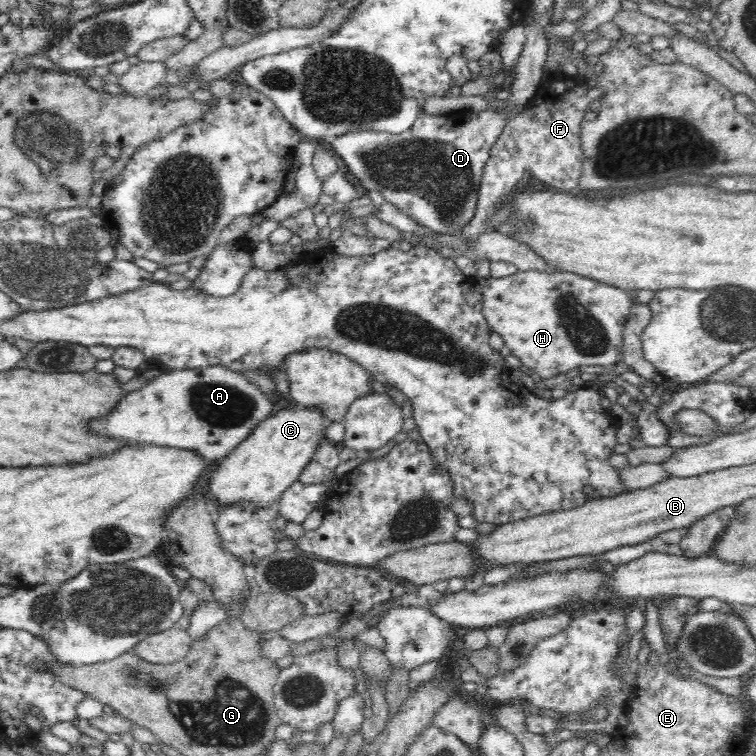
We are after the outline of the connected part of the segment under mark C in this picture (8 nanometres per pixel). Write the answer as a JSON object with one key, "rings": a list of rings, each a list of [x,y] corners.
{"rings":[[[314,407],[284,408],[274,416],[270,415],[266,420],[262,420],[262,423],[250,432],[250,436],[225,456],[215,471],[210,472],[209,489],[206,493],[214,497],[215,508],[238,502],[251,502],[256,508],[268,508],[273,502],[279,502],[282,493],[299,480],[302,471],[313,459],[319,442],[326,437],[327,428],[322,411]]]}

